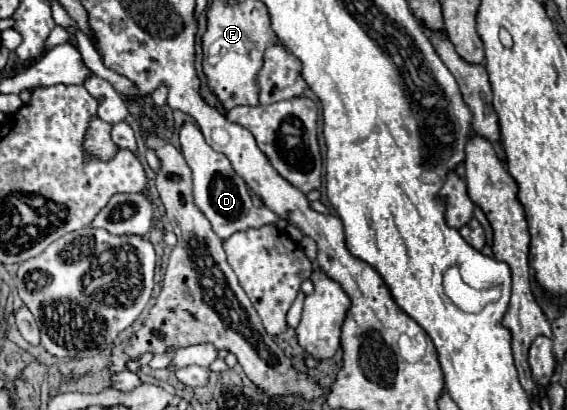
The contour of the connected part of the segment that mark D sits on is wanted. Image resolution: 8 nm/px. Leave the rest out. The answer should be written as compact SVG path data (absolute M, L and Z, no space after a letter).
M192 123L182 125L180 129L180 145L182 145L182 155L192 169L192 179L194 179L194 203L196 207L206 215L206 219L212 225L212 231L224 241L236 231L246 231L252 227L262 227L262 225L274 225L278 229L284 229L288 221L280 219L276 213L270 209L258 209L250 201L248 187L240 175L232 169L230 161L226 155L214 151L202 137L200 129Z

